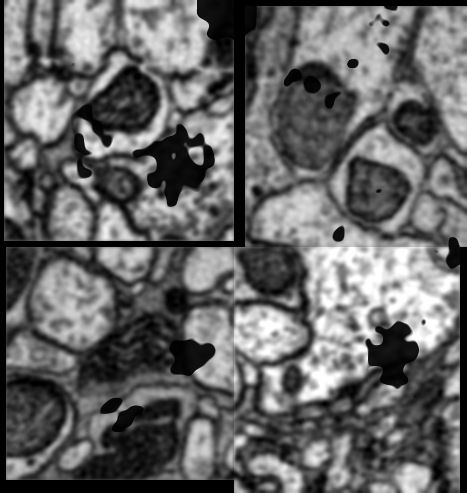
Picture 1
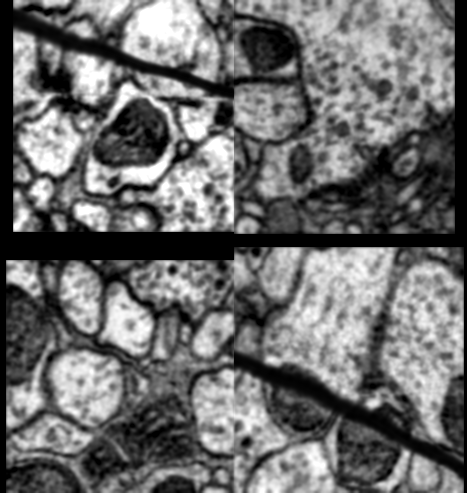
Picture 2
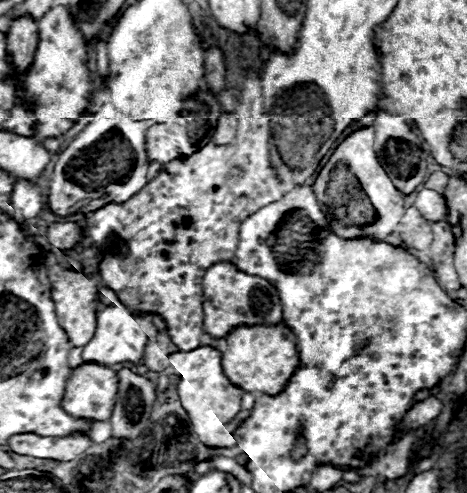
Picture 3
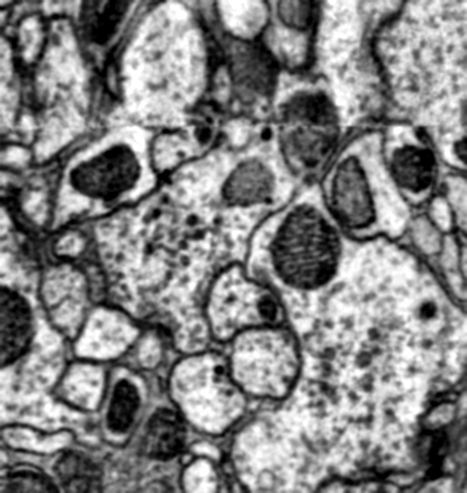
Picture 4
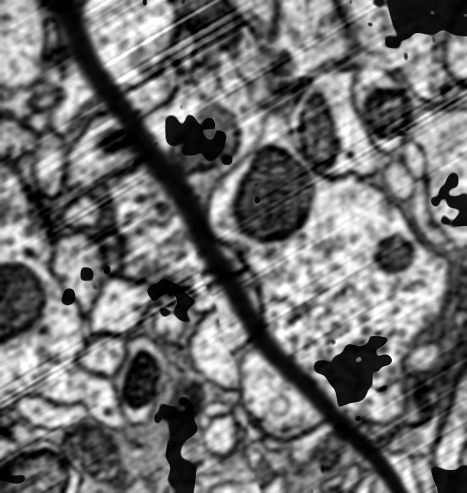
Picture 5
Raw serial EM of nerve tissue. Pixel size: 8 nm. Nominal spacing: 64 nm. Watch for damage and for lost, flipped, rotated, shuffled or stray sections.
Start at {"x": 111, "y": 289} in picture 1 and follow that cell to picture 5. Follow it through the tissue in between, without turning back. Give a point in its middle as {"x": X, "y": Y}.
{"x": 104, "y": 355}

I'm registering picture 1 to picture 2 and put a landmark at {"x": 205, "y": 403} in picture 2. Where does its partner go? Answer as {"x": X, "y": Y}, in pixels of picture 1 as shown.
{"x": 193, "y": 330}

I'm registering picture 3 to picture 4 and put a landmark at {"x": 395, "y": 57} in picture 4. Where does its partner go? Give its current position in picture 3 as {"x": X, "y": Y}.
{"x": 387, "y": 49}

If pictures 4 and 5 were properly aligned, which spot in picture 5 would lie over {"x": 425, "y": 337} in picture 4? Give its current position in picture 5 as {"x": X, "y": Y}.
{"x": 397, "y": 283}

